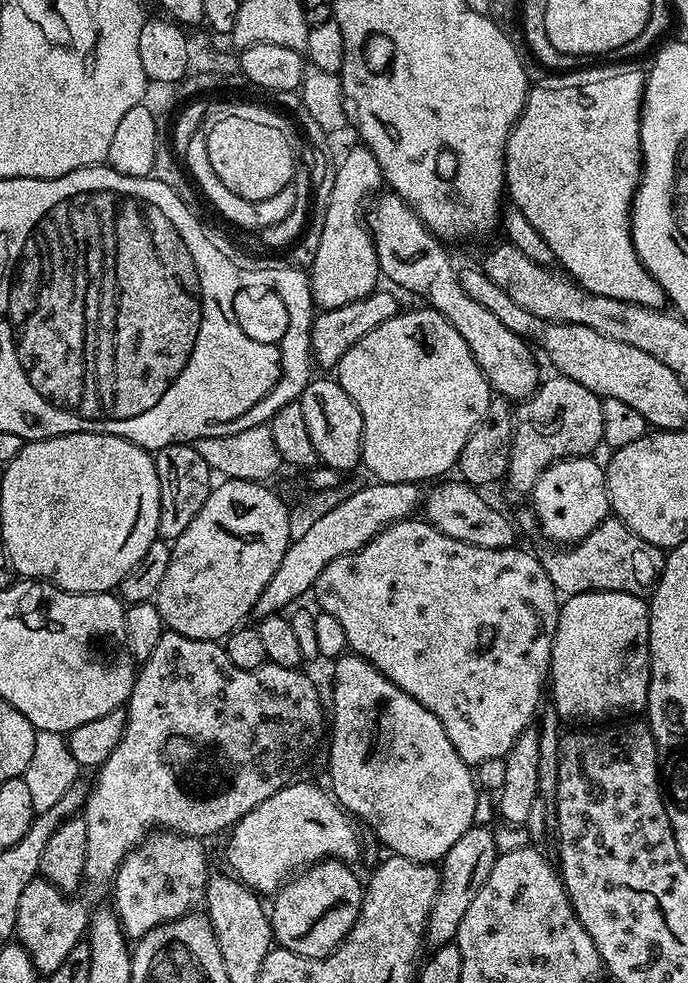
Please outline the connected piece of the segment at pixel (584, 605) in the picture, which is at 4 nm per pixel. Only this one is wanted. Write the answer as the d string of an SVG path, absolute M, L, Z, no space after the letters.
M625 592L574 594L561 603L552 644L550 669L551 707L559 714L561 721L608 722L613 718L628 718L633 714L643 713L647 709L652 665L652 655L648 653L649 607L649 601L644 596Z

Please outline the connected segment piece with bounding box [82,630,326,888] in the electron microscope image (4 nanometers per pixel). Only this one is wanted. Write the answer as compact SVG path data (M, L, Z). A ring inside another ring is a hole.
M165 630L162 638L158 638L158 646L150 658L146 658L138 668L136 681L132 687L132 696L126 705L128 721L126 730L122 734L122 742L114 746L114 754L106 758L106 762L100 765L95 773L96 785L92 792L87 795L86 803L82 809L82 815L88 827L88 845L86 846L86 866L84 867L84 879L90 885L100 888L111 885L116 878L116 871L120 863L126 858L126 854L137 848L145 836L153 829L171 830L180 832L184 836L195 836L197 838L209 838L215 832L223 833L236 821L244 817L250 810L254 810L270 794L274 794L279 788L284 787L293 779L292 776L300 768L300 763L315 750L320 744L320 735L326 732L326 704L320 701L320 692L316 684L300 668L287 668L265 662L255 670L242 670L236 668L234 662L226 654L223 643L215 640L199 640L198 638L186 638L177 632Z

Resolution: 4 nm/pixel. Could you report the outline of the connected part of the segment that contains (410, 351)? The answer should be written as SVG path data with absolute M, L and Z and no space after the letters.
M431 306L420 307L424 308L416 308L413 312L401 310L394 318L382 322L382 326L374 326L374 330L370 330L370 334L366 334L366 338L354 342L354 346L350 346L350 350L346 350L346 354L342 354L342 358L336 363L334 369L335 380L342 386L342 390L346 390L346 394L350 394L350 398L354 398L354 406L358 406L358 414L362 414L363 467L368 467L376 475L373 477L382 484L414 484L425 482L424 480L432 480L435 476L445 475L444 477L447 477L449 475L447 472L451 468L453 471L457 467L462 454L462 446L466 446L466 438L470 438L470 434L476 429L478 422L482 422L482 418L488 412L488 407L492 405L494 399L492 387L482 374L470 346L466 346L466 338L462 338L462 334L458 334L458 330L454 330L451 322L435 308Z

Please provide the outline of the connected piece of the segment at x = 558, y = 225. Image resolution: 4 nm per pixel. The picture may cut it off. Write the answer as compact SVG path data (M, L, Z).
M628 68L625 72L612 72L609 76L600 76L597 80L588 80L585 84L580 84L576 74L556 74L545 83L529 87L522 114L516 119L516 124L512 128L510 135L508 135L508 141L506 142L506 150L504 151L504 187L507 199L512 199L509 200L511 207L522 210L522 214L526 214L526 219L530 222L530 226L534 226L534 230L538 230L538 234L542 234L542 239L546 242L546 246L550 246L550 250L554 250L556 264L579 287L598 294L602 298L616 298L622 302L630 302L643 308L663 309L666 304L666 297L662 286L648 273L646 266L638 258L632 241L632 200L636 196L636 186L640 179L642 167L640 106L644 98L645 79L646 76L643 71L639 72L636 68Z

